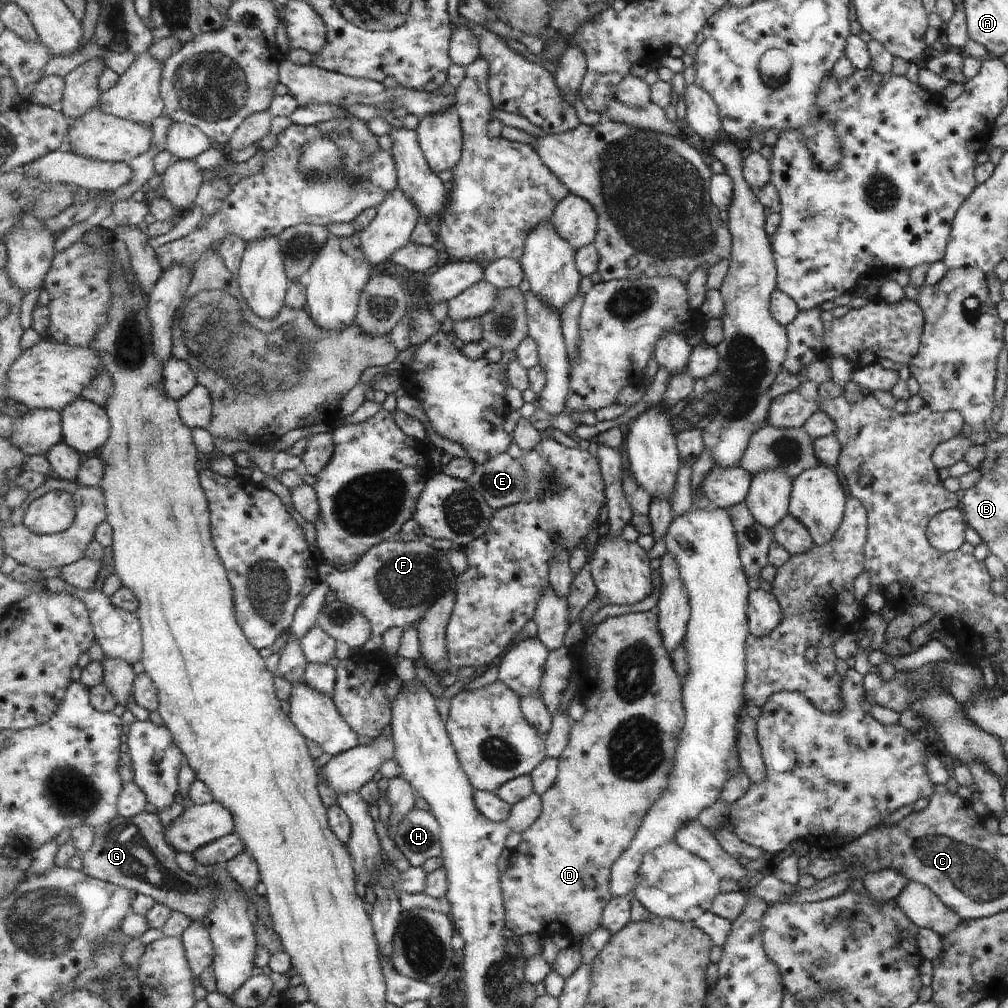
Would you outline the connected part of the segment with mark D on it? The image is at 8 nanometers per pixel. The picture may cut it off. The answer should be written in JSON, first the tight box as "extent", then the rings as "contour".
{"extent":[502,609,686,949],"contour":[[[657,609],[647,612],[633,612],[622,616],[611,616],[605,622],[597,626],[597,630],[586,636],[580,643],[581,654],[574,656],[574,663],[577,671],[580,672],[580,692],[578,697],[580,702],[586,706],[586,713],[582,719],[572,724],[569,736],[569,746],[563,756],[559,758],[560,772],[557,782],[549,788],[542,797],[544,801],[543,814],[531,828],[527,828],[522,835],[522,841],[511,851],[509,866],[505,868],[502,875],[503,899],[507,906],[507,927],[515,935],[535,933],[541,940],[554,937],[555,934],[564,936],[570,940],[570,944],[577,949],[579,942],[587,938],[587,934],[593,934],[595,930],[603,929],[603,916],[607,908],[614,899],[611,894],[611,880],[614,865],[622,858],[623,852],[635,841],[635,834],[639,833],[639,826],[643,825],[643,818],[650,813],[651,808],[659,798],[663,797],[663,792],[667,790],[671,779],[671,770],[675,767],[675,750],[679,748],[679,734],[683,732],[685,726],[686,711],[683,708],[682,680],[678,671],[675,670],[672,656],[667,652],[663,644],[663,634],[659,630],[659,620]]]}

